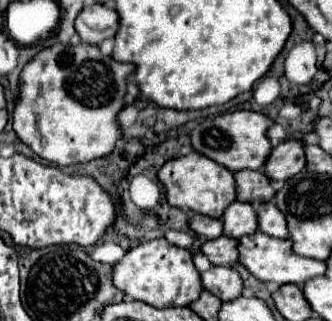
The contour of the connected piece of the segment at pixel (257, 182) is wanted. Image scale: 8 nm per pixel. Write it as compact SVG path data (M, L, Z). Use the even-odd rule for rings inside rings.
M251 169L237 171L235 181L237 181L237 201L245 201L257 207L275 197L271 179L263 171L251 171Z

